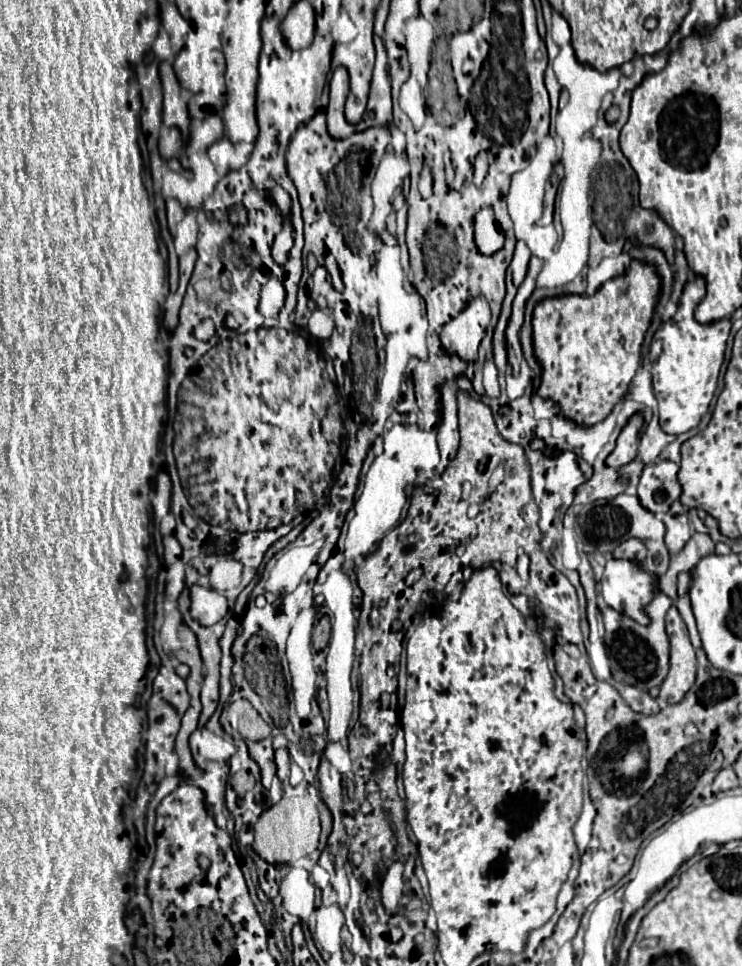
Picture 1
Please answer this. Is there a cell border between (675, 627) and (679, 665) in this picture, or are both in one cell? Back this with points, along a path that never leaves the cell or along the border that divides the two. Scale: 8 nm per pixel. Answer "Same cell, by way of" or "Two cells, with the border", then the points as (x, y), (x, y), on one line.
Same cell, by way of (681, 648)

